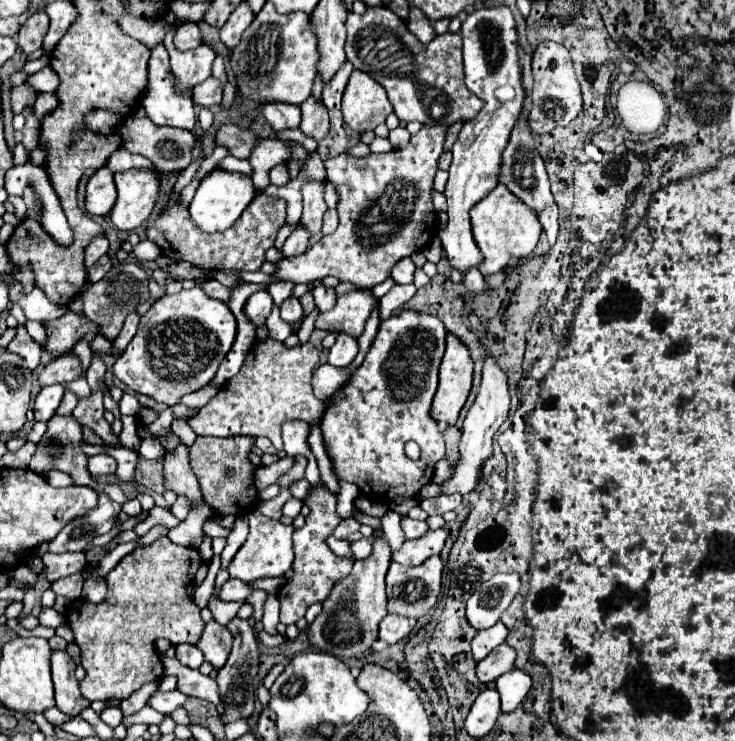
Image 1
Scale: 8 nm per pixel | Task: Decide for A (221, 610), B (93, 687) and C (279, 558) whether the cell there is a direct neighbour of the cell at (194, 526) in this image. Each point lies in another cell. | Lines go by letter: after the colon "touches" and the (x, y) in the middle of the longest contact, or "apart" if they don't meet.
A: apart
B: touches (177, 543)
C: apart

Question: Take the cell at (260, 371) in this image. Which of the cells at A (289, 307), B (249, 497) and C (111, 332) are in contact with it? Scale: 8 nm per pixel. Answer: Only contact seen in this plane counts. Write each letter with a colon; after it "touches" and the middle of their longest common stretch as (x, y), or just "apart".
A: apart
B: touches (228, 436)
C: apart

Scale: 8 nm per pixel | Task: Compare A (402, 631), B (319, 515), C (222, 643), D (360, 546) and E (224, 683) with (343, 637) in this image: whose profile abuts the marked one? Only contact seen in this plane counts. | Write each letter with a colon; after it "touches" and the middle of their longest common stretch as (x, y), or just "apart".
A: touches (378, 625)
B: touches (338, 580)
C: apart
D: touches (370, 552)
E: apart

